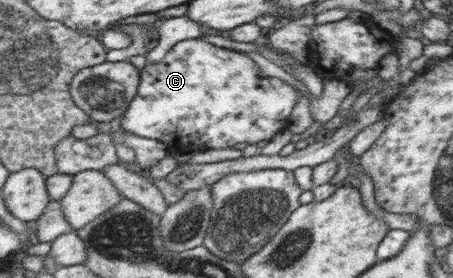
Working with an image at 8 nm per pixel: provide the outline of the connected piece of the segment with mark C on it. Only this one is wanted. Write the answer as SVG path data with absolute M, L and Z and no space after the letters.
M200 37L179 41L158 63L146 63L136 96L124 113L122 127L136 136L164 143L171 155L182 149L204 151L236 148L241 143L257 144L270 140L291 125L290 115L303 94L276 77L260 77L260 68L240 51L210 44Z

